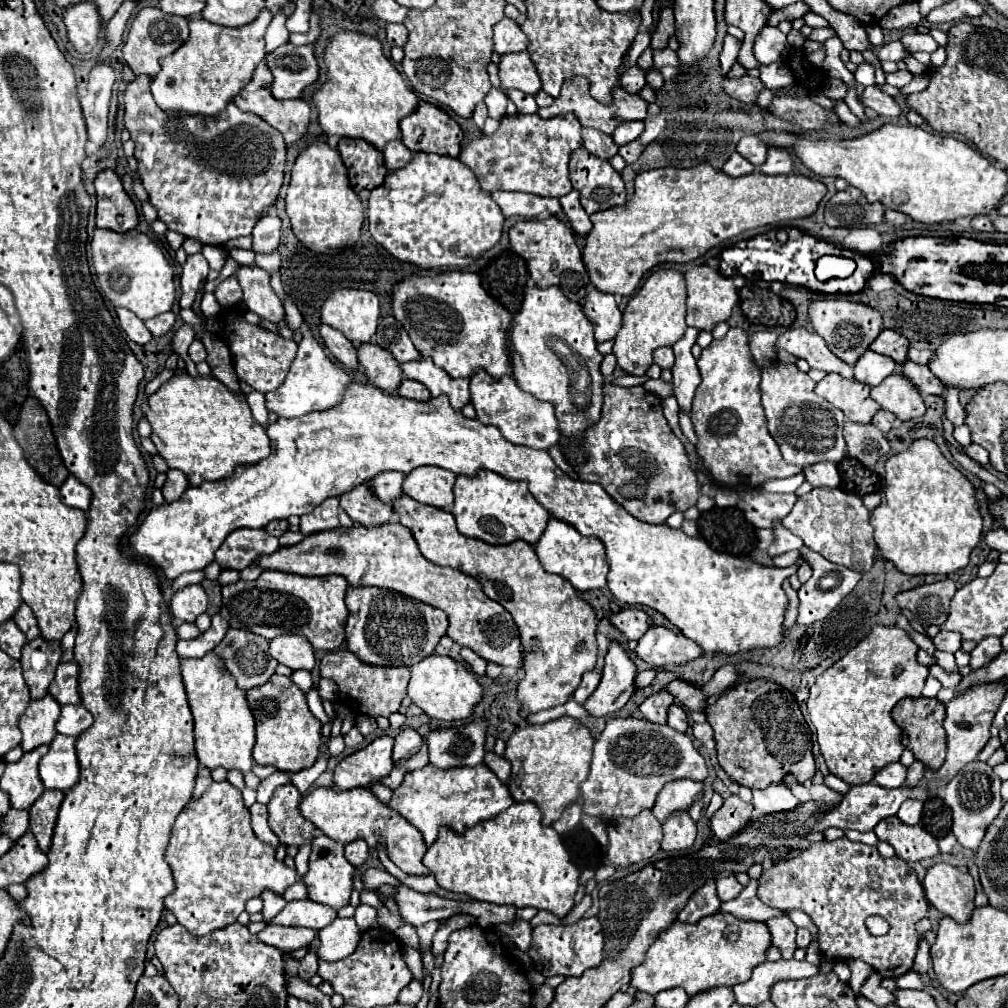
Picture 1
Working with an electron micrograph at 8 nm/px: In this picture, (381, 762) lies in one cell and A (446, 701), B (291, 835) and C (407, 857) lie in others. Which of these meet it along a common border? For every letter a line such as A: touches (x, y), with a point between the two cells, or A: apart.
A: apart
B: apart
C: touches (350, 788)

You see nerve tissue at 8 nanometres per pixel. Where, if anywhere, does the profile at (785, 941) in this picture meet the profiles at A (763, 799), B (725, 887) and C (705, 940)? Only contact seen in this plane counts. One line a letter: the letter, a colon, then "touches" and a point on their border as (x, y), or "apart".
A: apart
B: apart
C: touches (769, 932)

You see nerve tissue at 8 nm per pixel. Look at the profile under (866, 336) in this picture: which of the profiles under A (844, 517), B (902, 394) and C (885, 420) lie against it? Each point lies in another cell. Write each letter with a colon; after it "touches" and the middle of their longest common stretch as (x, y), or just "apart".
A: apart
B: apart
C: apart

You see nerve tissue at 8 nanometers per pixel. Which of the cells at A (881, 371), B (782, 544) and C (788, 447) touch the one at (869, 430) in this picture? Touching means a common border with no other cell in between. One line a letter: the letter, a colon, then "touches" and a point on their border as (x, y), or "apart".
A: apart
B: apart
C: touches (844, 439)

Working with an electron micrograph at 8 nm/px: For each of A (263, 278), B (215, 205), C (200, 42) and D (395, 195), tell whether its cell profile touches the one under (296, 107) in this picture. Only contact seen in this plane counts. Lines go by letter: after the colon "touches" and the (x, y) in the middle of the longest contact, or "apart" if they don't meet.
A: apart
B: touches (263, 120)
C: touches (248, 82)
D: apart

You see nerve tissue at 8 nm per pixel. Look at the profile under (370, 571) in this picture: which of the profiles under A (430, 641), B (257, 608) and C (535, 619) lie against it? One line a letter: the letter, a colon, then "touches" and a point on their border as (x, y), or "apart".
A: touches (410, 597)
B: touches (310, 576)
C: touches (473, 578)

